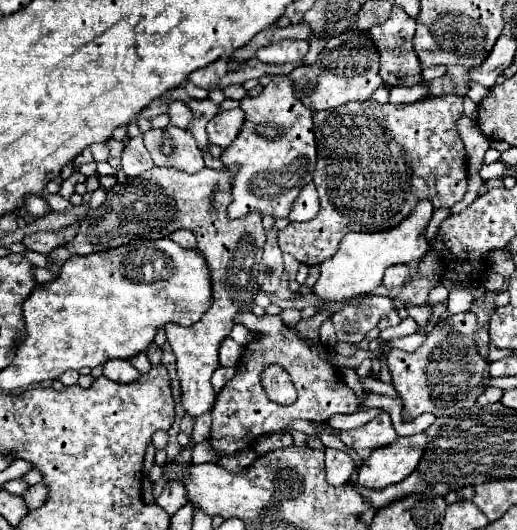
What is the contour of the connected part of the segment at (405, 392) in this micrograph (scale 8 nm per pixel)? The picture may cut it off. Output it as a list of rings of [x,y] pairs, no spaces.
[[[462,312],[442,324],[436,322],[434,330],[416,352],[408,354],[404,350],[390,350],[388,368],[392,376],[392,386],[404,402],[404,422],[410,422],[424,412],[434,414],[442,408],[450,408],[456,402],[464,400],[466,394],[478,386],[488,364],[476,354],[476,350],[472,350],[476,342],[476,328],[476,316],[472,312]]]

